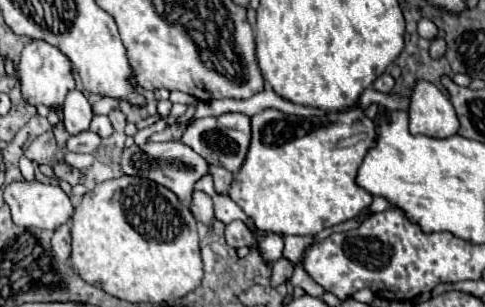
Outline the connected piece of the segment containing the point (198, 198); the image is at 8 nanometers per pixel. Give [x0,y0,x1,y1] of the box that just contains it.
[189,191,213,225]

